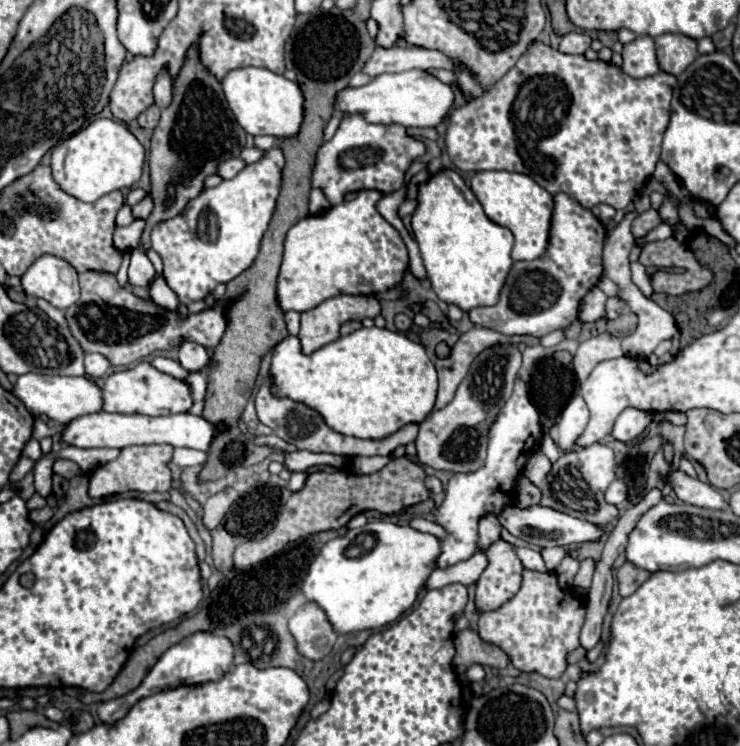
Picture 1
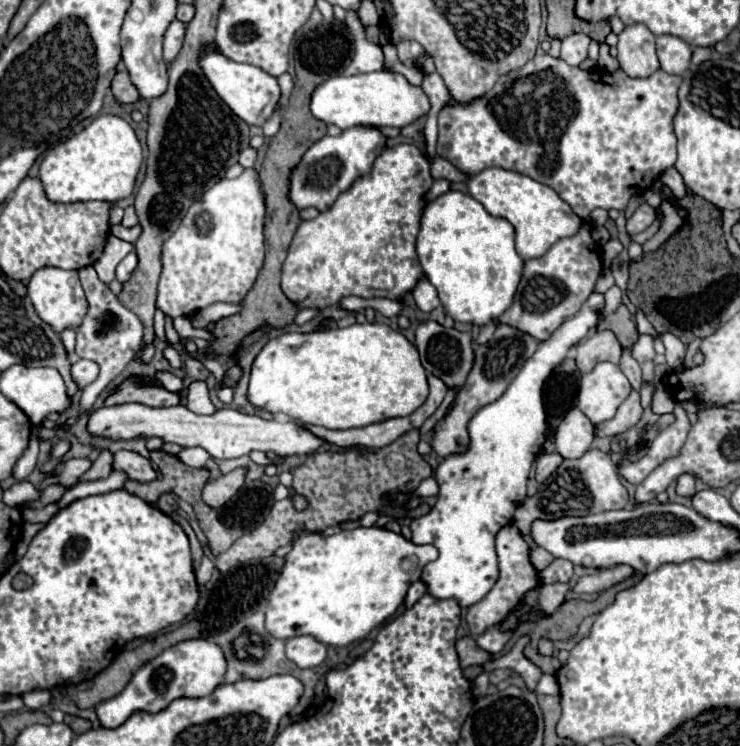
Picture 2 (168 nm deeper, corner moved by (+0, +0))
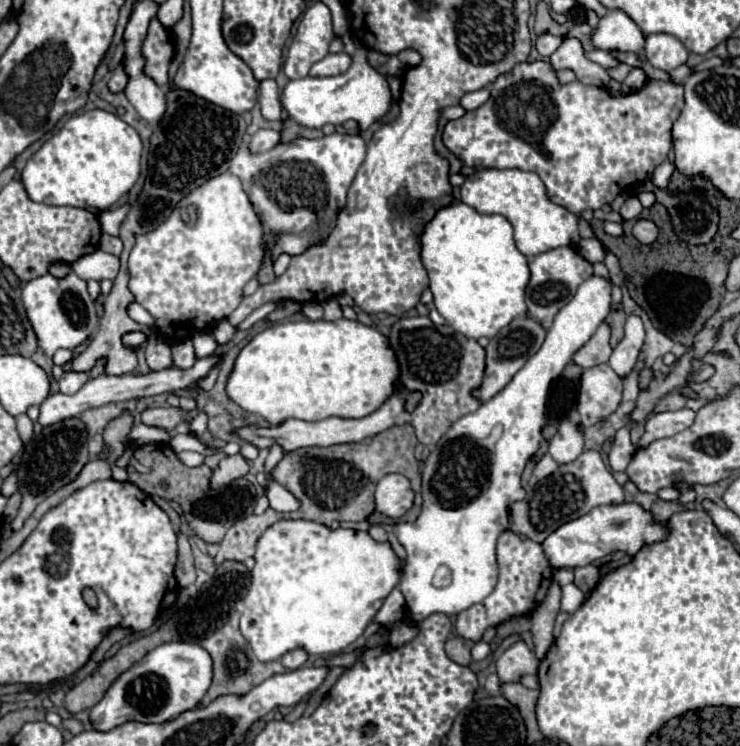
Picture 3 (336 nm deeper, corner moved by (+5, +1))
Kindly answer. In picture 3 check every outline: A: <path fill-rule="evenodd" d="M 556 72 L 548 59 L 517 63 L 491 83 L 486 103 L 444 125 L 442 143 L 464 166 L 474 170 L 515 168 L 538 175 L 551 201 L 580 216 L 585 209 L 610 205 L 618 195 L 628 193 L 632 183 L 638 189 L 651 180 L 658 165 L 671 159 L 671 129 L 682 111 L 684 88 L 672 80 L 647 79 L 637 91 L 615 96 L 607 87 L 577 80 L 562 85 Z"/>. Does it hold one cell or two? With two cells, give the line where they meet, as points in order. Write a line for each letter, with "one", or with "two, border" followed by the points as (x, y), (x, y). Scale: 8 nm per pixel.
A: one

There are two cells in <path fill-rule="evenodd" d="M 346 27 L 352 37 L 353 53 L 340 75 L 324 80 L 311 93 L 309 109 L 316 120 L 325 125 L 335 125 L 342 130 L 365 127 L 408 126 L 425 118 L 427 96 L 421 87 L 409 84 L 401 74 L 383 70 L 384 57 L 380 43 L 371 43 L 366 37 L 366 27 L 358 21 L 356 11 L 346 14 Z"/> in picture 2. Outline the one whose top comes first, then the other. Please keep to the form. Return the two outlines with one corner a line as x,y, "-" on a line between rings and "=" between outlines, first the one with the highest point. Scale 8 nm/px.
356,11
346,14
346,27
352,37
353,53
342,70
343,76
353,76
382,70
384,64
380,43
371,43
366,37
366,27
358,21
=
383,69
353,76
332,75
314,88
309,109
316,120
338,126
341,131
355,126
401,129
428,114
427,96
423,89
409,84
401,74

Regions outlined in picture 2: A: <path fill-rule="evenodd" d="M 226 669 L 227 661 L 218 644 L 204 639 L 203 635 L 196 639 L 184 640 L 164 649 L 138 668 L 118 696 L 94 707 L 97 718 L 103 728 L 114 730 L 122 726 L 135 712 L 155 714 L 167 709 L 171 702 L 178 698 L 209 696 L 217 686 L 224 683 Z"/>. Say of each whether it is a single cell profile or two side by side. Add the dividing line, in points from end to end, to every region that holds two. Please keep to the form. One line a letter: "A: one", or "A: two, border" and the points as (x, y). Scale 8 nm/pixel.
A: one

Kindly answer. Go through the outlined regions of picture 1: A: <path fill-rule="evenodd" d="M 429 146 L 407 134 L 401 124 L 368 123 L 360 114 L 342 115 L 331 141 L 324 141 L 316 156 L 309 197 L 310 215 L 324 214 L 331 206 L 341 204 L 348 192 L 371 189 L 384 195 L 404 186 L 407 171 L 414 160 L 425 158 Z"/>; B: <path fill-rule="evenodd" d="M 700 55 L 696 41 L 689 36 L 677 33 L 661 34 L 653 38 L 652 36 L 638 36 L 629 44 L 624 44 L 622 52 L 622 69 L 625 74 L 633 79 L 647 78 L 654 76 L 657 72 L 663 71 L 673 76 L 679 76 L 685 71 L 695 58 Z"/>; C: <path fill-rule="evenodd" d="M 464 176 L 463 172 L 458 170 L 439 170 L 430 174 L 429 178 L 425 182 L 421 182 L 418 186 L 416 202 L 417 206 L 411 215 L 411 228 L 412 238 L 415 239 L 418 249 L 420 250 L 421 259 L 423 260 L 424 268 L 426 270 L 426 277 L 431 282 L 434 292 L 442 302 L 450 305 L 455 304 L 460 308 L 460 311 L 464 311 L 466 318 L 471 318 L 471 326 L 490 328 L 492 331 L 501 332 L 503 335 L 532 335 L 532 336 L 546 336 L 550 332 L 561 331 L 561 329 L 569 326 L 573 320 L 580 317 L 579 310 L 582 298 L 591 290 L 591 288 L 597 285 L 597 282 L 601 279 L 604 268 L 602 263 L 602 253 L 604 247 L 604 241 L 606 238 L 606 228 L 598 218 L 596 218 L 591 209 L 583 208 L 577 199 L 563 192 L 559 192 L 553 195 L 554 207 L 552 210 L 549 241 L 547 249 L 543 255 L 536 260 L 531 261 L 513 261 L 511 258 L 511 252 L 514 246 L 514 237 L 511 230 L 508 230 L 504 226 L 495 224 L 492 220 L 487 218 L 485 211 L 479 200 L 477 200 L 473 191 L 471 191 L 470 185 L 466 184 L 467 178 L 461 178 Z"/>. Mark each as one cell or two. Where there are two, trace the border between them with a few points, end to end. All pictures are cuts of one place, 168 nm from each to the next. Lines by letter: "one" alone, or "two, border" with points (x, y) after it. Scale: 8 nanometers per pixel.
A: two, border (312, 187), (318, 187), (331, 205)
B: two, border (654, 38), (655, 57), (660, 70)
C: two, border (514, 261), (502, 283), (498, 300), (489, 306), (473, 307), (466, 314)

